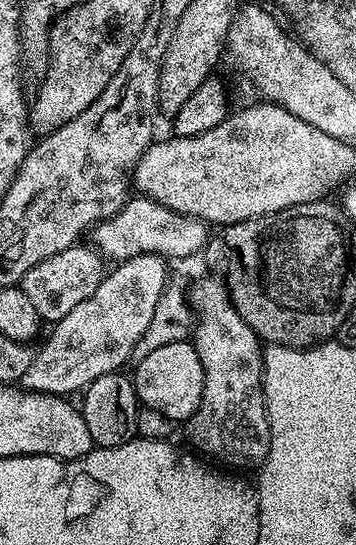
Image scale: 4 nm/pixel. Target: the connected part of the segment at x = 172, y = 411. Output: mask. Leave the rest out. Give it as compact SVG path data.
M179 340L158 346L158 350L150 350L146 358L135 361L134 367L136 373L131 373L130 379L136 387L136 399L143 407L158 410L158 414L166 414L166 418L173 422L186 422L198 410L202 402L204 375L195 343Z

